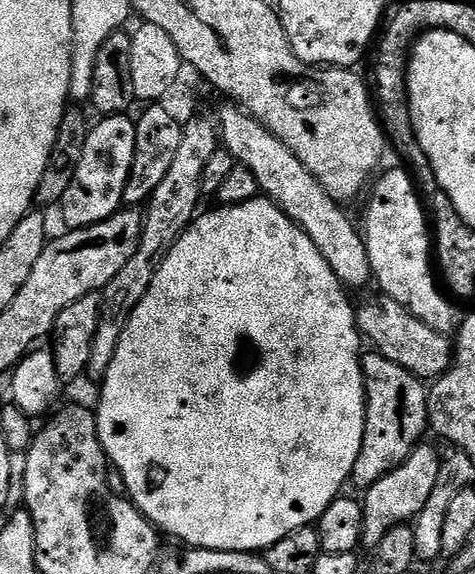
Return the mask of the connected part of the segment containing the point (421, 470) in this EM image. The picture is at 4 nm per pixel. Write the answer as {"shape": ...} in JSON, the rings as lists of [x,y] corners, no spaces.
{"shape":[[[419,443],[400,467],[381,477],[371,489],[365,490],[361,498],[364,511],[362,545],[367,550],[374,549],[376,543],[380,543],[380,539],[384,539],[388,531],[392,531],[392,527],[413,522],[414,518],[420,515],[420,511],[424,511],[424,503],[428,503],[436,487],[436,478],[440,475],[442,466],[440,453],[426,444]]]}

